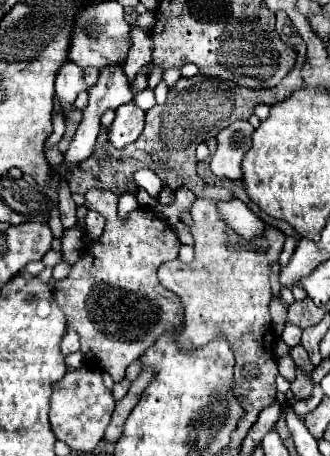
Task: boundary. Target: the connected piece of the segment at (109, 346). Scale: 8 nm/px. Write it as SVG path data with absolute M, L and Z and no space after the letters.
M88 190L86 192L86 208L98 212L106 220L104 234L90 242L84 250L80 260L72 266L68 276L60 282L54 282L54 300L62 308L68 326L76 330L82 344L82 354L86 366L96 366L98 370L108 372L114 382L120 382L126 374L126 368L138 360L164 332L178 330L184 324L184 306L180 298L160 286L156 270L160 264L170 262L178 256L180 242L176 238L174 228L154 210L134 210L128 216L128 222L122 222L116 214L118 196L110 190Z

